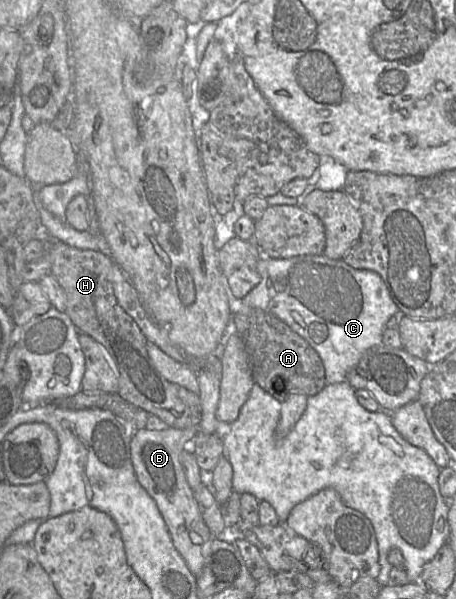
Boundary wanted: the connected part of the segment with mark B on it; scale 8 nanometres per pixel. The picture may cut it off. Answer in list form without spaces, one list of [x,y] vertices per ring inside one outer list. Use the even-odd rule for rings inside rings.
[[[199,427],[138,429],[133,432],[130,442],[137,480],[156,502],[174,547],[194,576],[200,575],[203,569],[203,545],[214,539],[201,516],[194,490],[189,486],[180,462],[181,453],[190,448],[198,433]]]

